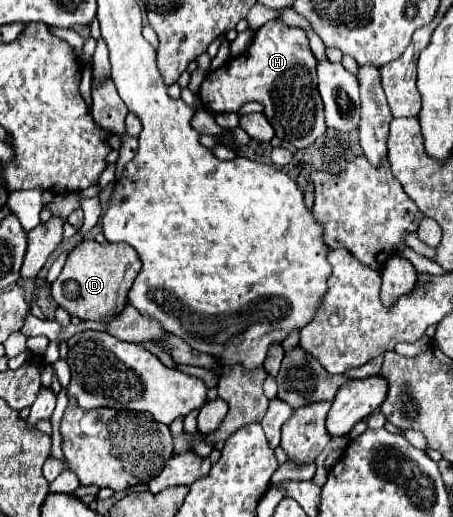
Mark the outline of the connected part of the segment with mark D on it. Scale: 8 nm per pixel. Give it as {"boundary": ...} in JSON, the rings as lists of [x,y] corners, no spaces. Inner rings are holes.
{"boundary":[[[83,239],[67,255],[67,261],[65,261],[65,267],[63,267],[61,275],[51,285],[51,297],[69,315],[77,315],[83,321],[101,321],[101,323],[105,321],[107,323],[127,303],[127,293],[129,293],[139,269],[141,269],[141,261],[139,261],[137,253],[131,249],[131,245],[125,245],[125,243],[97,243],[97,241]]]}

